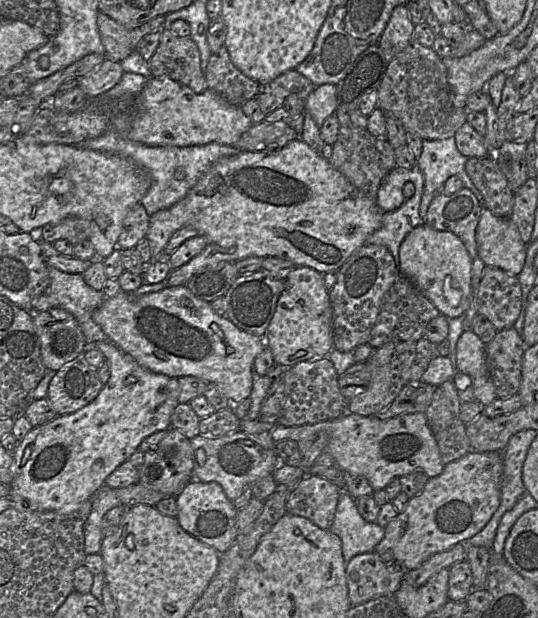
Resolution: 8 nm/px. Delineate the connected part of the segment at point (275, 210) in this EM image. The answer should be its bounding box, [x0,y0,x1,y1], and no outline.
[146,139,383,286]

